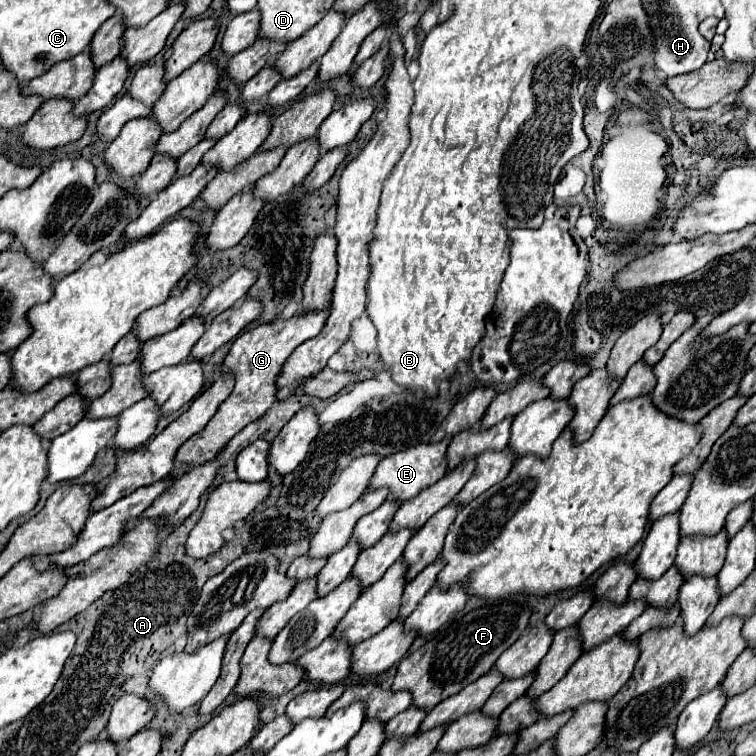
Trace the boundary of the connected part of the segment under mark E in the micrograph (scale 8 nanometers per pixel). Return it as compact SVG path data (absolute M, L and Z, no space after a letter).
M445 437L443 441L431 445L431 443L423 443L423 445L415 445L411 449L403 449L395 455L389 455L389 457L383 457L381 463L377 465L373 477L371 477L371 485L367 489L381 489L381 487L387 487L389 489L389 497L393 497L393 501L407 501L411 497L417 497L423 489L427 489L429 485L437 483L443 475L445 475L445 469L447 469L447 463L445 463L445 451L447 451L447 445L449 445L449 437Z

